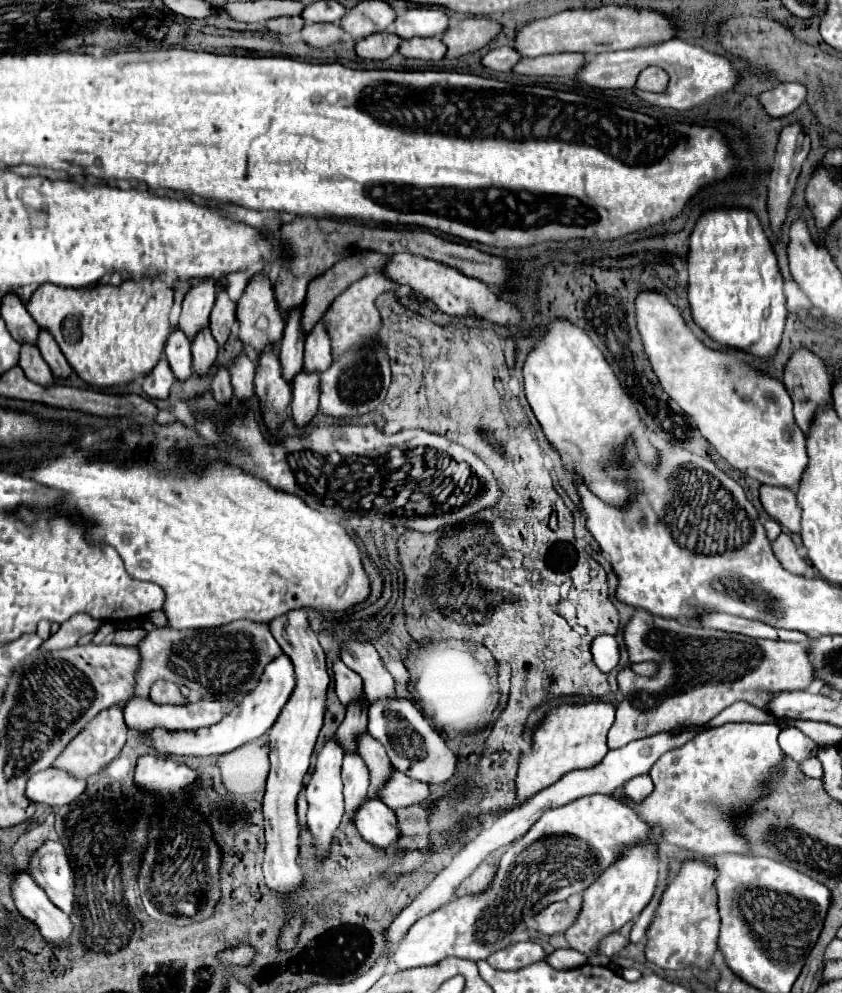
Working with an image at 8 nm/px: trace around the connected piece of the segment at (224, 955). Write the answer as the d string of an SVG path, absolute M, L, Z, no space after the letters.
M239 942L237 946L221 950L217 954L217 960L221 960L221 964L225 964L225 968L231 968L231 966L243 968L245 964L253 964L253 958L255 958L255 950L247 942Z

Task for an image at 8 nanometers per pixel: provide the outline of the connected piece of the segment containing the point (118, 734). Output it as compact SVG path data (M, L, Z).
M125 702L113 706L113 708L105 708L101 710L73 740L71 744L63 750L63 754L55 760L55 768L61 768L61 770L67 770L71 772L73 776L77 778L89 778L93 776L95 772L99 772L105 764L109 764L123 748L125 740L127 740L127 724L123 720L123 712L121 708L125 706Z

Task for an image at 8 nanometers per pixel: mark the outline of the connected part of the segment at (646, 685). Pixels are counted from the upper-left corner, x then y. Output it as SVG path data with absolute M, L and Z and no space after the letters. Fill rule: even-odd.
M637 610L633 614L629 624L625 626L625 644L629 648L629 662L631 664L655 662L657 676L651 676L651 678L639 676L631 668L623 668L619 672L617 682L627 704L619 704L615 722L609 730L607 746L611 750L621 748L633 740L653 736L657 732L673 730L681 722L703 724L715 718L723 708L731 706L737 700L745 700L757 708L763 708L769 702L771 694L785 692L785 690L805 690L813 682L813 666L809 664L811 660L809 660L809 652L805 652L805 644L749 638L743 634L711 630L711 628L703 628L703 626L689 624L689 622L665 620L661 616L653 616L651 612Z

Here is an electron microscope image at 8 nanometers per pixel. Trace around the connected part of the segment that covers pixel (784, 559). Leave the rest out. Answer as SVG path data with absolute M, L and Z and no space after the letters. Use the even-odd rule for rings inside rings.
M781 532L773 542L771 542L771 548L773 548L773 554L777 556L777 560L783 564L785 570L793 572L793 574L799 574L803 576L805 574L805 560L797 554L797 548L791 540L791 536L787 532Z

